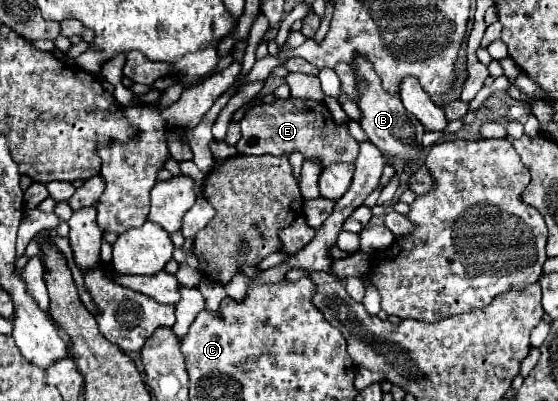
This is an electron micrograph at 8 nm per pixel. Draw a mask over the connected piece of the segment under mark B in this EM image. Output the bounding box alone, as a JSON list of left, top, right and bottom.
[353,56,423,164]

